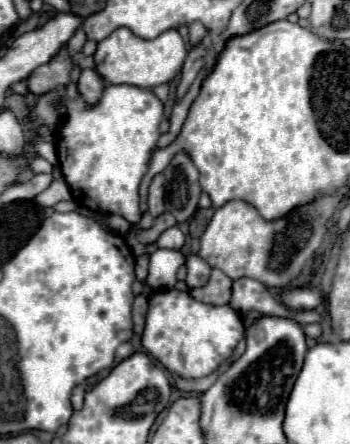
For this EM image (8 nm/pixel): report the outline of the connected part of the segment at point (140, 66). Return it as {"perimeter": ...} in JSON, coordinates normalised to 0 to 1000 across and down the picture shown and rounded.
{"perimeter":[[[334,63],[277,99],[277,117],[266,131],[271,158],[311,189],[380,189],[403,198],[443,198],[454,189],[489,185],[511,167],[529,126],[534,126],[529,95],[500,63],[454,77],[437,90],[397,86],[369,63]]]}

